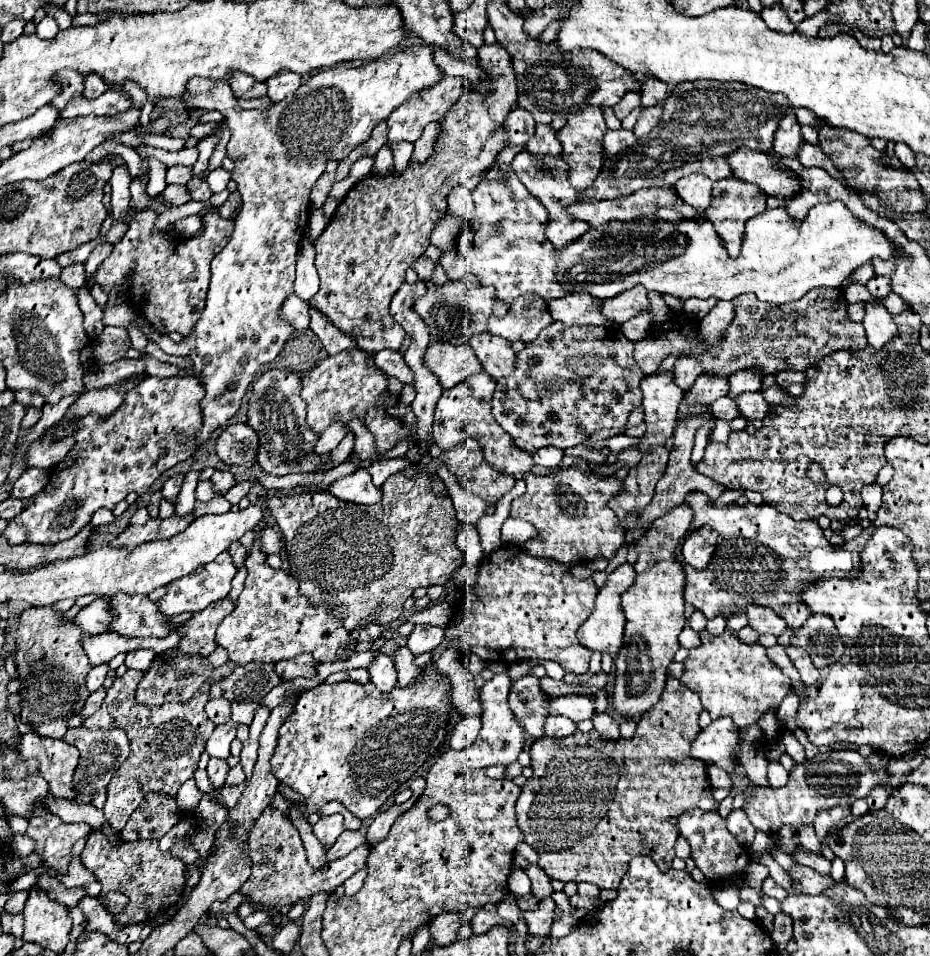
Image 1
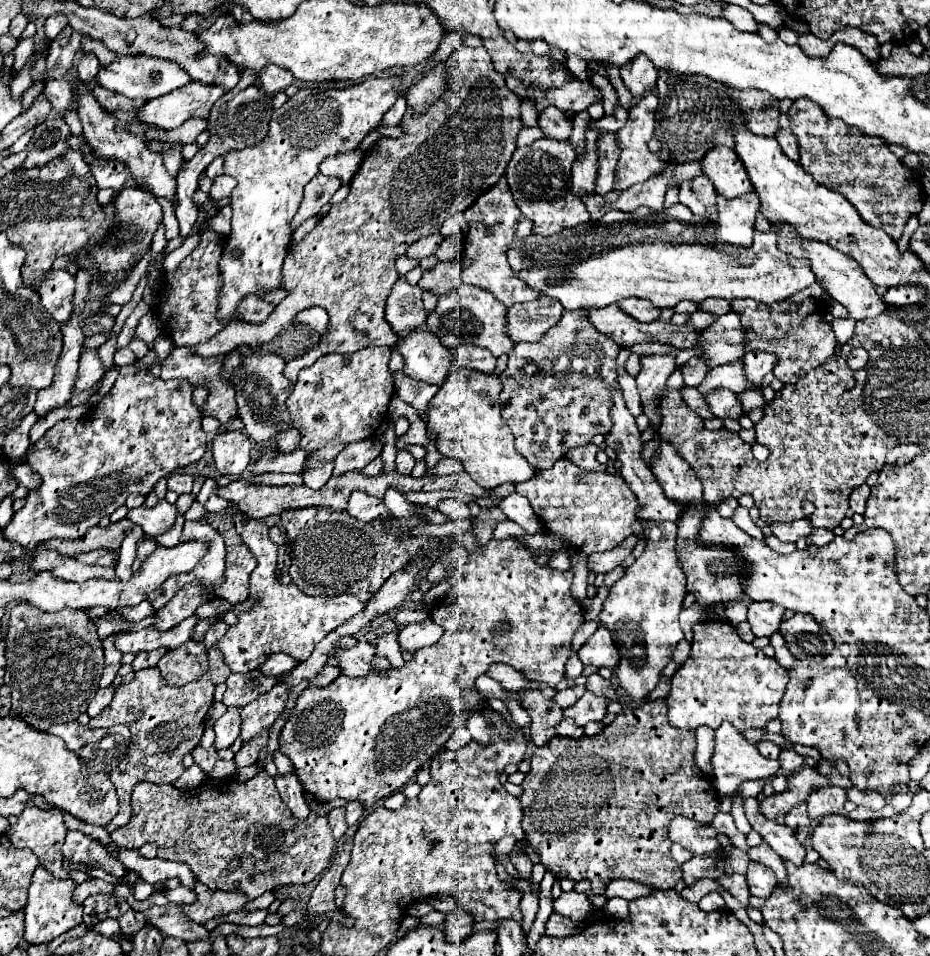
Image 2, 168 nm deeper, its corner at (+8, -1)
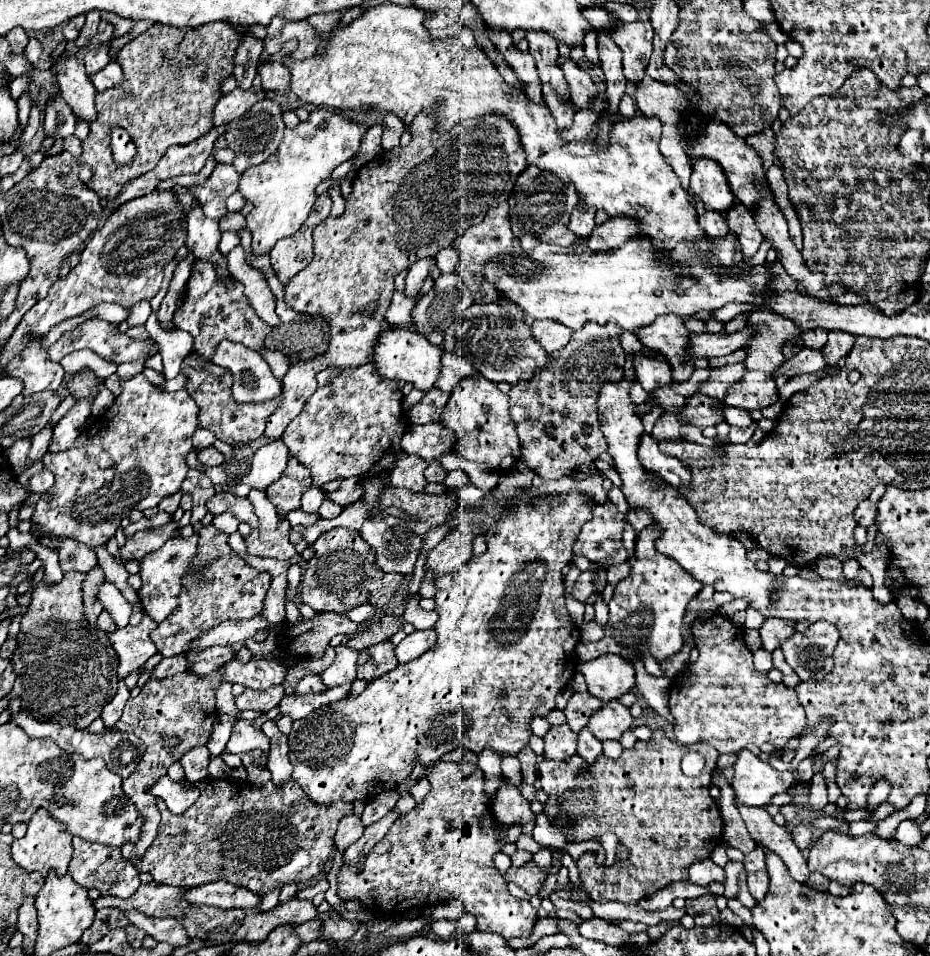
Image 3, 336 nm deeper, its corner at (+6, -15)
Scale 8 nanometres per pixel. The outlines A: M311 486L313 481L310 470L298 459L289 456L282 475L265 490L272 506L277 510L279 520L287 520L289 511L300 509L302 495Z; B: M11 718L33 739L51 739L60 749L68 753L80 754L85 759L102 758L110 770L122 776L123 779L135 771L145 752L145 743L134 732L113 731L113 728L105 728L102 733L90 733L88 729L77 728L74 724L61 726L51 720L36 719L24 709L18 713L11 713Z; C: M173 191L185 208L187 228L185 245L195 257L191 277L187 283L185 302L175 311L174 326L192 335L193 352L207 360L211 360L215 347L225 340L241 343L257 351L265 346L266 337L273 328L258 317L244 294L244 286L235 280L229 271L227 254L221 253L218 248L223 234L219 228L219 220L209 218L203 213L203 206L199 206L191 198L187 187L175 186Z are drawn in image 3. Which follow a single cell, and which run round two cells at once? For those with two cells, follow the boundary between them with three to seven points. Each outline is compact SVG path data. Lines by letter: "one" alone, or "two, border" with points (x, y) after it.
A: one
B: one
C: two, border (195, 260), (207, 261), (215, 270), (216, 275), (225, 283), (234, 280)

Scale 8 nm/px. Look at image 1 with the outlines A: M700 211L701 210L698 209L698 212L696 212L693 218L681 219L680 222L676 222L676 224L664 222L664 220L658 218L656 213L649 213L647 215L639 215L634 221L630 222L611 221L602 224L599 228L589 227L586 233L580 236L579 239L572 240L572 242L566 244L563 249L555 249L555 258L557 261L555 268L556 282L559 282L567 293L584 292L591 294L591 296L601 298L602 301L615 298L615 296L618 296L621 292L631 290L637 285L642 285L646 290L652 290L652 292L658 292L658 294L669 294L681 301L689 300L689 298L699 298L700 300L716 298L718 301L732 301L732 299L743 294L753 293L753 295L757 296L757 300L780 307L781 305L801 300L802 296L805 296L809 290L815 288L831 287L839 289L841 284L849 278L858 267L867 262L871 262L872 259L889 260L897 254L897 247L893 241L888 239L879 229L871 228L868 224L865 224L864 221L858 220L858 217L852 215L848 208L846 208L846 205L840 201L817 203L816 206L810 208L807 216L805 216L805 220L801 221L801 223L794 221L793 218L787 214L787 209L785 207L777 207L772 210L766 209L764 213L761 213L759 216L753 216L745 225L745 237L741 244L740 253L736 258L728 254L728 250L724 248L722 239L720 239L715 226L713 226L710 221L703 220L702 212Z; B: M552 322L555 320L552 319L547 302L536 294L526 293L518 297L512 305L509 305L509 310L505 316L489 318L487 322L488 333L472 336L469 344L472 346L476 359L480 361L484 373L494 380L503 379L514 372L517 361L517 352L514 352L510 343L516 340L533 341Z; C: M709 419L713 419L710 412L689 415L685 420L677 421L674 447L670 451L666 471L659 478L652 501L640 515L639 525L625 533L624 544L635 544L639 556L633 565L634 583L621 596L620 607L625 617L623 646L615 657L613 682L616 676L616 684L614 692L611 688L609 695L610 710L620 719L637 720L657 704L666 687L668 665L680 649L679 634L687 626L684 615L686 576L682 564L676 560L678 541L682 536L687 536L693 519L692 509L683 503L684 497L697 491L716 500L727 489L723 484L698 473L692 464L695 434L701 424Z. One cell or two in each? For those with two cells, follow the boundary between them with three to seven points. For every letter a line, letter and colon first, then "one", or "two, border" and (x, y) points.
A: one
B: two, border (488, 333), (500, 335), (510, 342)
C: two, border (682, 503), (680, 502), (667, 513), (658, 517), (634, 543)

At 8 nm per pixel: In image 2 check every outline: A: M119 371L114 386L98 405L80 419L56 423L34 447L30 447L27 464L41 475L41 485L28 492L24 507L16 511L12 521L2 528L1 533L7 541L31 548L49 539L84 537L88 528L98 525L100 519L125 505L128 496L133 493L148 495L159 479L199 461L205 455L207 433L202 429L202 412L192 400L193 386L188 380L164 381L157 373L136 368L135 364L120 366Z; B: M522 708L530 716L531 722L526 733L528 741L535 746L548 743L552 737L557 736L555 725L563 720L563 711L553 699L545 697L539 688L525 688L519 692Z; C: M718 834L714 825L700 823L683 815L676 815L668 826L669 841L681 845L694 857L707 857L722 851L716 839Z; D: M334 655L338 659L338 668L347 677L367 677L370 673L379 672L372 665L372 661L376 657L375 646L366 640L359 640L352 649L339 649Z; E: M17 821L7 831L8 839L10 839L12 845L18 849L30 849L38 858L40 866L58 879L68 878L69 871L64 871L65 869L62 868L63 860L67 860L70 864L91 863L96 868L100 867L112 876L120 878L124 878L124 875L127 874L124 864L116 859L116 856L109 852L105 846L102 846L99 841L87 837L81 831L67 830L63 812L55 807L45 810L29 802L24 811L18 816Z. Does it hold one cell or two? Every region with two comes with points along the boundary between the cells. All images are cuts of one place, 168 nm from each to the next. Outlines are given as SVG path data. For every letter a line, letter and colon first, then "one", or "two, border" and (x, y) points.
A: one
B: one
C: one
D: one
E: two, border (67, 830), (61, 846), (64, 859)

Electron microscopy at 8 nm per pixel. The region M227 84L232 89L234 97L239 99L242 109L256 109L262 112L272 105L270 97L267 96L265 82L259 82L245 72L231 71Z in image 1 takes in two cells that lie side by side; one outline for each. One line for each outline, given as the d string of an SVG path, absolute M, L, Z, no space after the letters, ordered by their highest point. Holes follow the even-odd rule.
M231 71L227 84L237 99L253 99L267 95L265 82L257 81L253 76L240 71Z
M267 95L264 97L253 98L253 99L240 99L239 105L242 109L256 109L259 112L266 110L270 105L272 105L272 101L270 97Z

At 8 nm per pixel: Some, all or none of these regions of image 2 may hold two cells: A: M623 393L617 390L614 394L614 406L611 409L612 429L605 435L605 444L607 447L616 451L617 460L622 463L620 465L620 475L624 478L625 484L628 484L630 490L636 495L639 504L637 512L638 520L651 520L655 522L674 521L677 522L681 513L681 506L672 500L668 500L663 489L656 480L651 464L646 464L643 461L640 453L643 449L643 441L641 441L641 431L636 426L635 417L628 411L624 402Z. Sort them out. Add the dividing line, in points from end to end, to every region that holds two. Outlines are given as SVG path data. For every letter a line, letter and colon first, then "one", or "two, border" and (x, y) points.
A: one

